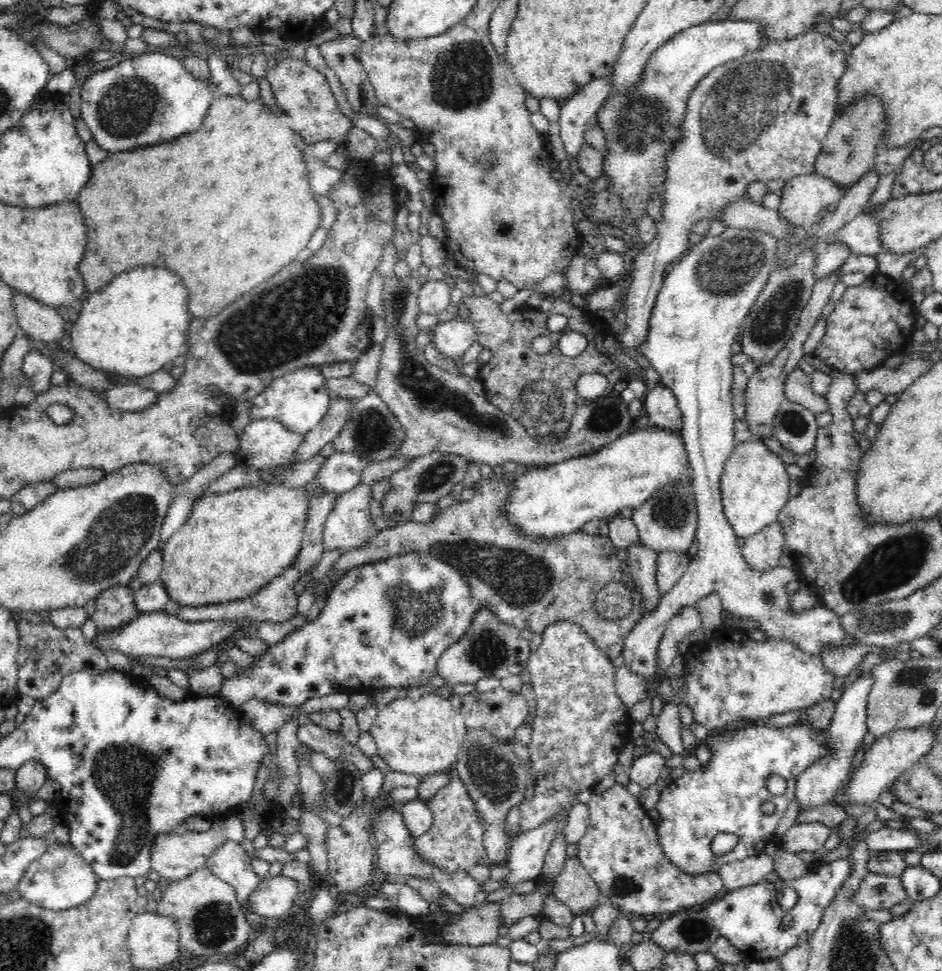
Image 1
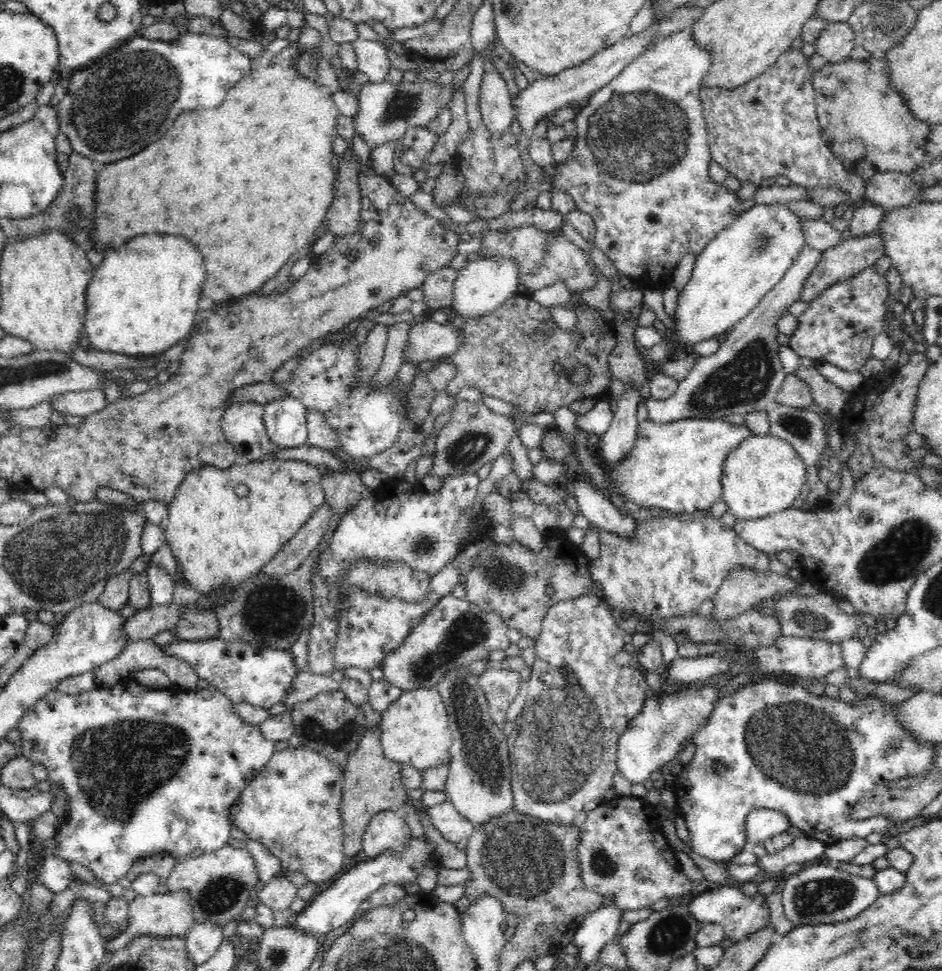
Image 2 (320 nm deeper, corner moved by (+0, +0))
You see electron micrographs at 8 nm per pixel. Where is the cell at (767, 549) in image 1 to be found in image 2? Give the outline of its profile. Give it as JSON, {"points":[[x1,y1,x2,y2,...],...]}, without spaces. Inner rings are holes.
{"points":[[738,566,738,568,722,582,722,586,718,588,714,595,714,609,711,613,711,618,726,622,726,620,736,618,736,616,740,616,743,612,752,609,755,604,760,604,764,602,765,599,772,598,774,595,795,591,800,585,801,584,789,577,788,574,778,575,770,570,764,574,763,572,756,572,753,568,745,570,745,568]]}

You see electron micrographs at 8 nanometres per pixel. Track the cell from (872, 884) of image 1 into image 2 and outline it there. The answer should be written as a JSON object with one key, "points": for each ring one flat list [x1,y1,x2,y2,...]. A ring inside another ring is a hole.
{"points":[[833,864,804,866,781,881,784,914,796,925,834,924,858,916,880,895,873,879,838,870]]}

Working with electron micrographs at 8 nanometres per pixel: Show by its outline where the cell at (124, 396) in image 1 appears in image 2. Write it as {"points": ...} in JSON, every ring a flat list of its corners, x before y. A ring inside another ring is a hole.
{"points":[[104,388,100,390,82,390,82,392,65,392,47,400,54,412,72,416,88,416,105,409,108,404]]}

